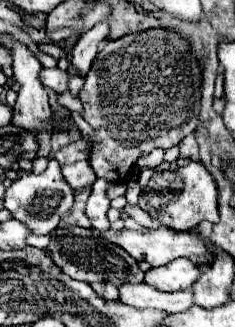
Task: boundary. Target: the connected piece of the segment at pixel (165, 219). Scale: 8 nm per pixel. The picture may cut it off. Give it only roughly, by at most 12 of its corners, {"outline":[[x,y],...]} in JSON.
{"outline":[[191,159],[139,173],[139,207],[173,231],[217,223],[217,185]]}

